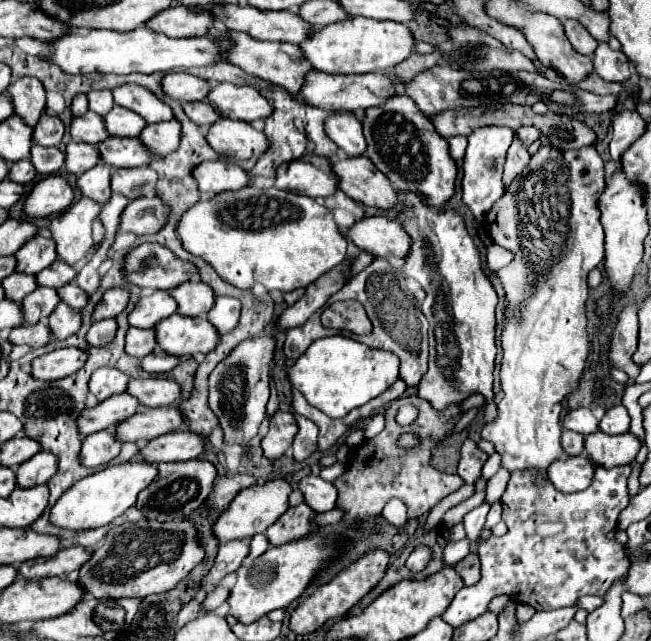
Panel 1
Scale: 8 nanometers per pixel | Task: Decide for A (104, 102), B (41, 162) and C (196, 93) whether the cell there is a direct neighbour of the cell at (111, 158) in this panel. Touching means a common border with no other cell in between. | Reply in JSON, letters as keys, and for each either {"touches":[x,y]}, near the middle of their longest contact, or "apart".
{"A":"apart","B":"apart","C":"apart"}

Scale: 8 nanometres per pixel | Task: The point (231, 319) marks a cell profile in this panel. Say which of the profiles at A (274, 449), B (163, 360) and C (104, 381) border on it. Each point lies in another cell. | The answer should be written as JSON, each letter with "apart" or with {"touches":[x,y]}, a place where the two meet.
{"A":"apart","B":"apart","C":"apart"}

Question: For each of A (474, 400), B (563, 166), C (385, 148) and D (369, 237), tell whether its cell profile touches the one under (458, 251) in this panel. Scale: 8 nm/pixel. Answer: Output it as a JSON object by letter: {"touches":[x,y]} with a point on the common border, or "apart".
{"A":{"touches":[479,393]},"B":{"touches":[497,411]},"C":{"touches":[422,198]},"D":{"touches":[406,234]}}

